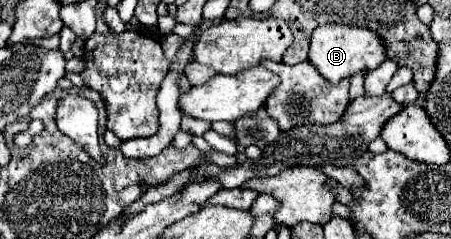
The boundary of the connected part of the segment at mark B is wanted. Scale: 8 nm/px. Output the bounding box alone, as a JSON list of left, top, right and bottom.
[308,23,388,83]

